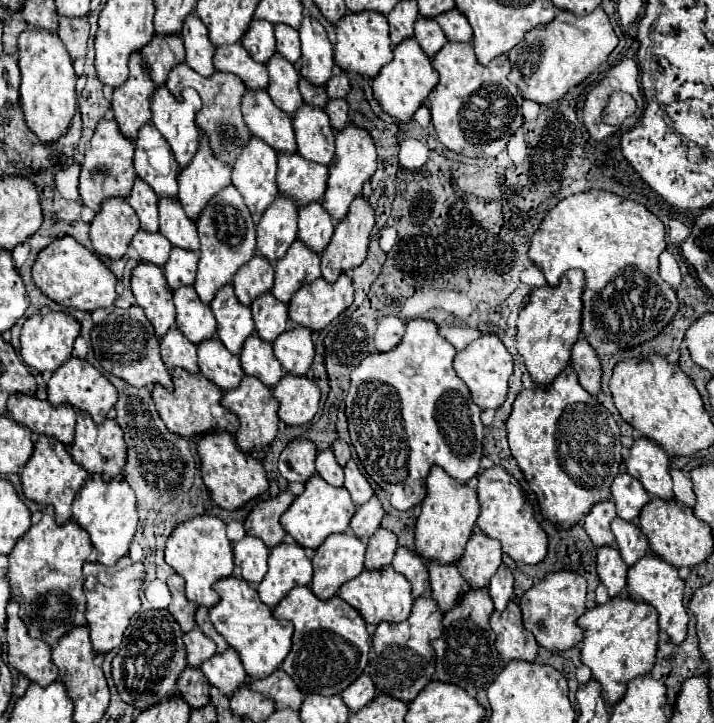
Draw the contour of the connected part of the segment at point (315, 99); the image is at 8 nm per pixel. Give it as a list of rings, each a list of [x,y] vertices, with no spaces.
[[[301,79],[301,81],[299,81],[299,89],[301,89],[301,95],[303,95],[303,99],[305,99],[307,105],[325,109],[325,103],[329,101],[329,97],[327,97],[327,93],[325,93],[325,87],[313,87],[313,85],[309,85],[305,79]]]

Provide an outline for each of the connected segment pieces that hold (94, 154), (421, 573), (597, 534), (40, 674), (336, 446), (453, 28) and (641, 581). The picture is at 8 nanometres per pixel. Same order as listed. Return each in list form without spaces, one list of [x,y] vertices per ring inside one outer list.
[[[101,121],[95,129],[89,149],[83,153],[81,175],[79,175],[79,197],[81,203],[91,207],[95,213],[101,209],[101,203],[109,197],[129,197],[133,183],[137,179],[133,169],[133,151],[135,145],[119,131],[115,121]]]
[[[399,547],[397,553],[395,553],[395,557],[393,557],[391,567],[393,567],[397,573],[405,575],[405,579],[409,579],[413,599],[417,599],[417,597],[421,597],[421,595],[427,593],[427,587],[429,587],[427,565],[423,563],[421,557],[417,559],[417,555],[415,555],[413,551],[409,551],[409,549],[405,549],[405,547]]]
[[[611,501],[597,503],[583,519],[583,529],[595,547],[611,547],[615,543],[615,537],[609,527],[613,519],[615,519],[615,507]]]
[[[11,599],[7,605],[7,645],[9,663],[29,681],[41,687],[57,681],[57,667],[51,661],[51,647],[41,639],[33,639],[27,633],[25,623],[17,615],[19,601]]]
[[[337,439],[335,443],[333,443],[333,453],[335,453],[335,459],[337,459],[337,463],[343,467],[347,461],[349,461],[349,457],[351,457],[351,449],[349,449],[349,445],[345,443],[345,441],[341,441],[341,439]]]
[[[457,9],[439,15],[435,21],[439,23],[439,27],[443,29],[443,33],[449,41],[467,43],[473,39],[473,29],[469,27],[465,15],[461,15],[461,11],[457,11]]]
[[[645,555],[627,573],[627,593],[633,601],[649,603],[659,613],[659,629],[669,637],[673,645],[681,645],[687,637],[687,611],[683,607],[683,581],[677,575],[677,567],[657,559],[655,555]]]

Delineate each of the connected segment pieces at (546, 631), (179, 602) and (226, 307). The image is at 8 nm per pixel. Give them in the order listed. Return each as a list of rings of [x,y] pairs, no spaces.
[[[557,571],[553,575],[547,575],[521,597],[523,623],[535,635],[537,643],[547,651],[551,653],[567,651],[583,641],[583,629],[577,625],[577,619],[587,611],[585,597],[587,581],[581,575],[575,575],[571,571]]]
[[[173,573],[167,581],[169,591],[171,591],[171,603],[169,603],[169,613],[175,617],[175,621],[181,625],[181,631],[187,633],[195,627],[195,605],[187,601],[185,597],[185,581]]]
[[[225,285],[213,299],[211,311],[217,321],[217,337],[233,355],[239,355],[243,343],[253,333],[251,309],[237,301],[231,285]]]

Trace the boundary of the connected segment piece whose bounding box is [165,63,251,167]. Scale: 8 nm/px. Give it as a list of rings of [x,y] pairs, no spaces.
[[[181,63],[181,65],[177,65],[177,67],[171,69],[169,79],[167,79],[165,85],[167,85],[169,93],[175,99],[179,99],[179,93],[185,87],[193,87],[201,95],[203,107],[197,113],[195,123],[201,129],[201,133],[207,135],[209,145],[213,149],[213,155],[217,155],[217,159],[221,159],[223,163],[227,163],[229,167],[233,167],[233,163],[237,161],[237,155],[241,155],[241,149],[251,139],[251,133],[245,127],[245,121],[241,117],[241,97],[247,91],[245,83],[241,83],[241,79],[237,79],[237,75],[233,75],[233,73],[219,73],[219,71],[215,71],[211,77],[201,77],[199,73],[191,71],[191,67],[187,67],[185,63]]]

